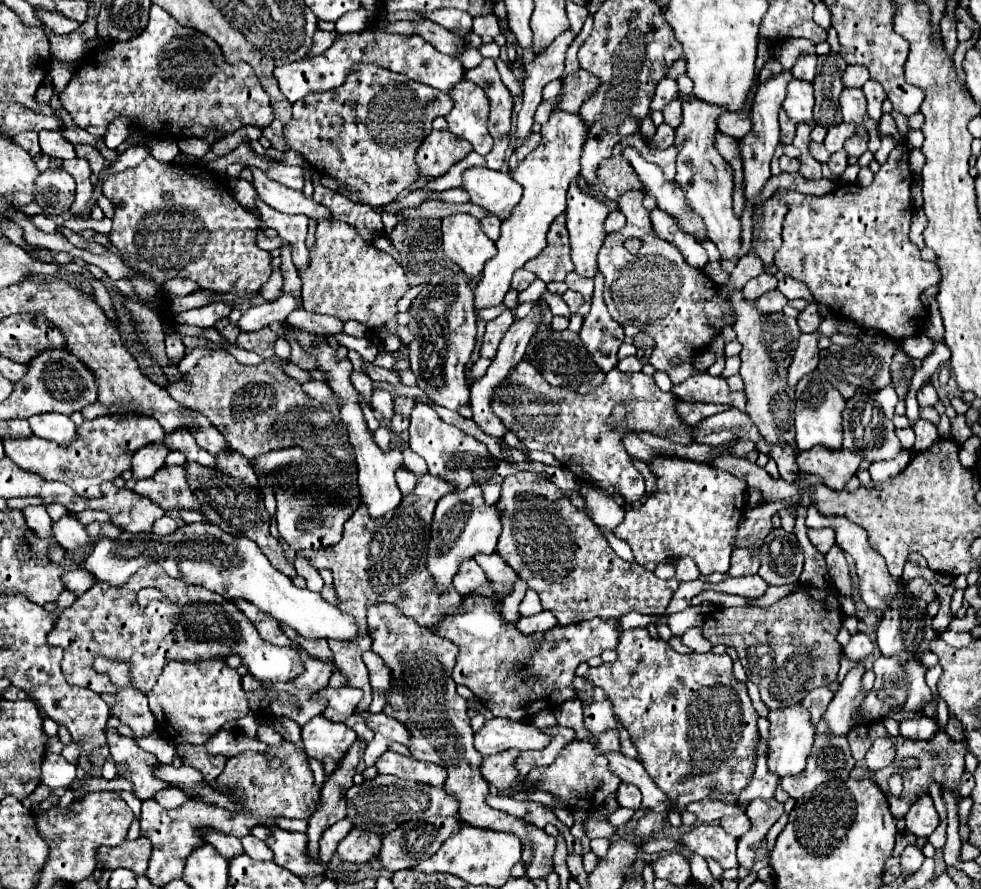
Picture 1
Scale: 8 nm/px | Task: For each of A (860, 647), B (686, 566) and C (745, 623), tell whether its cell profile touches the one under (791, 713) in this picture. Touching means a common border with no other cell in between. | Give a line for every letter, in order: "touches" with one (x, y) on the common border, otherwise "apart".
A: apart
B: apart
C: touches (786, 705)

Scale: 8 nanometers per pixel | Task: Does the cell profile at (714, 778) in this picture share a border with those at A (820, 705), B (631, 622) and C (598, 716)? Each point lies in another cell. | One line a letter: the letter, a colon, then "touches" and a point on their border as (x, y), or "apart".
A: apart
B: touches (633, 627)
C: touches (608, 696)

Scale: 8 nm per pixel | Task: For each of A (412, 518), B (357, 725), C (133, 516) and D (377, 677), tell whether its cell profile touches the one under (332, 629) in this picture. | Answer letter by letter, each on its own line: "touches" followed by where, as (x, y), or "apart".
A: touches (351, 617)
B: apart
C: touches (137, 532)
D: apart

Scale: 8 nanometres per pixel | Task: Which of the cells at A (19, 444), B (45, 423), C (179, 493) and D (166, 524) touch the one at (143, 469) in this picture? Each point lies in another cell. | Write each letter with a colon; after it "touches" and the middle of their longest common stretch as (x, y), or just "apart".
A: touches (142, 447)
B: apart
C: touches (153, 474)
D: apart

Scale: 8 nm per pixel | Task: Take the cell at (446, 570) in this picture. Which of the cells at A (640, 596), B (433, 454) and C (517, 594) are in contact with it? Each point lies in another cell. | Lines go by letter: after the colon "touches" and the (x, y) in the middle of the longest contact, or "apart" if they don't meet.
A: touches (501, 526)
B: touches (481, 491)
C: apart

